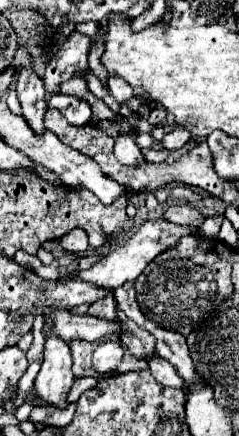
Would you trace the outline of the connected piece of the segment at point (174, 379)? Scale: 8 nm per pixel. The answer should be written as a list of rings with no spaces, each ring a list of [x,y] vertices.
[[[155,356],[151,362],[149,362],[149,370],[151,374],[155,376],[155,380],[159,384],[165,384],[169,388],[183,388],[183,378],[177,374],[177,370],[167,362],[163,360],[161,356]]]

